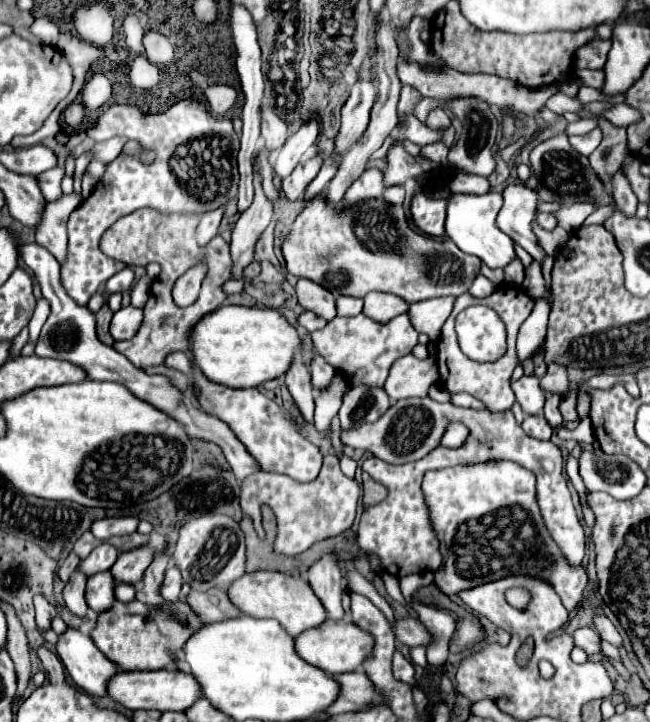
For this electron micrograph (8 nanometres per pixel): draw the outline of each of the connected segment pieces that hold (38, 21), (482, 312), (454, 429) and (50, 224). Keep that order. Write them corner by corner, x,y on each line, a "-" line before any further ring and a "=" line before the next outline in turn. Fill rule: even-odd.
46,17
35,18
34,24
30,26
30,32
40,38
42,42
46,42
48,46
56,46
58,38
60,38
60,30
54,22
50,22
=
472,306
458,314
456,332
462,352
478,362
494,362
506,350
504,324
488,306
=
454,422
446,430
446,434
442,438
442,446
446,446
446,448
460,448
466,442
466,438
468,438
468,428
=
72,192
62,194
56,202
44,202
40,222
36,224
36,242
40,242
40,246
48,246
58,262
66,258
66,220
80,200
82,196

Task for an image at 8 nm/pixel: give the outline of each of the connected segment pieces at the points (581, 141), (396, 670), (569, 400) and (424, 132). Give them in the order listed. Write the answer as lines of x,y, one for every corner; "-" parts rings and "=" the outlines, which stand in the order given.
596,128
596,130
592,130
592,132
584,134
584,136
570,136
570,142
580,154
590,156
596,150
596,146
602,142
602,130
=
395,651
392,659
392,671
396,679
414,686
416,672
414,665
409,658
406,658
399,651
=
572,390
570,396
562,398
560,412
562,412
564,420
574,420
574,418
576,418
576,392
578,392
578,390
=
410,116
408,118
408,126
406,126
406,132
404,132
404,138
406,140
412,140
420,146
428,146
428,144
436,144
436,142
442,142
442,132
436,132
436,130
430,130
426,124
422,124
418,118

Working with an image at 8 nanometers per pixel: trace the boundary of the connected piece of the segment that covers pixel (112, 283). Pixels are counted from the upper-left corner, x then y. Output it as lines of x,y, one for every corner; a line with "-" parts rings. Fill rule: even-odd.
124,268
122,272
114,274
114,276
108,280
108,294
116,294
116,292
128,292
128,290
132,290
134,282
136,282
134,270
132,270
132,268

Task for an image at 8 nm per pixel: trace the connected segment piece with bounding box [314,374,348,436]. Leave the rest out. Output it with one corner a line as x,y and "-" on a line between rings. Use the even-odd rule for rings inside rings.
336,374
330,388
322,390
318,396
316,396
316,414
314,414
314,426
316,430
326,436
328,434
328,426
330,426
330,420
338,414
340,410
340,402
342,402
342,392
346,388
348,382
344,382
344,376
342,374

